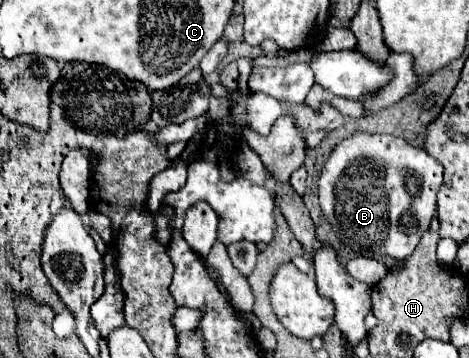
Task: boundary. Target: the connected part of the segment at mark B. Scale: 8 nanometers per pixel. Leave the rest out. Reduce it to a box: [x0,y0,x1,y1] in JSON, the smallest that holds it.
[318,133,442,261]

